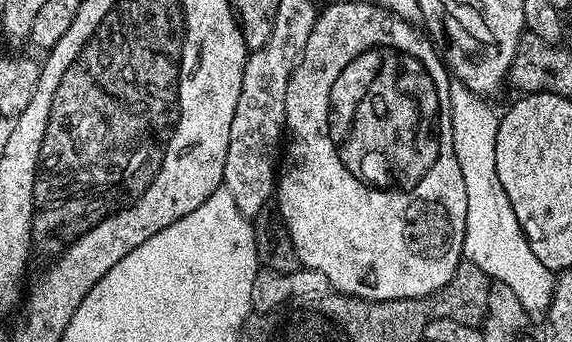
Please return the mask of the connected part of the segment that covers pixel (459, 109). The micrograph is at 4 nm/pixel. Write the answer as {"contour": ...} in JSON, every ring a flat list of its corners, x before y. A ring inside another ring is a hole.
{"contour":[[453,81,450,88,450,128,454,136,454,156,458,156,458,168,462,168,462,180,466,180,466,232,464,233,464,252,463,257,467,261,478,264,478,268,482,268,482,272,486,272,489,279,506,284,506,288,514,291,514,296,518,296,518,304,522,304,522,308,526,308,526,312,533,319,540,320,547,315,550,308,550,300,552,299,552,289,556,283,554,277,554,270,551,270,538,255,535,254,533,243,528,241,528,237,524,234,524,230,520,226,518,216,514,216,514,208,510,204,510,196,506,196,506,192,502,188,502,180,498,180,498,164,496,163,496,147,492,145,492,138,498,140,498,128,500,127,500,120,497,111,492,111,487,106,485,99,481,95,470,92,470,88,466,88,462,83]]}

